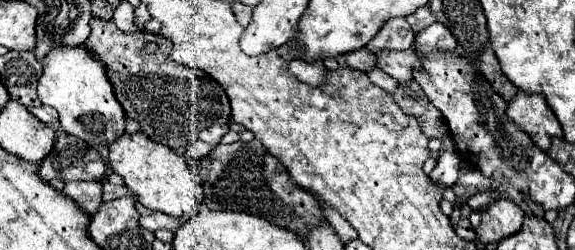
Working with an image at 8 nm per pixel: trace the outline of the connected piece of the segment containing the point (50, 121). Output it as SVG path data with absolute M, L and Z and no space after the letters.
M33 106L33 108L27 108L35 118L39 118L43 124L47 124L47 126L53 126L53 124L57 124L59 122L59 116L57 116L57 110L53 110L53 108L49 108L49 106Z

